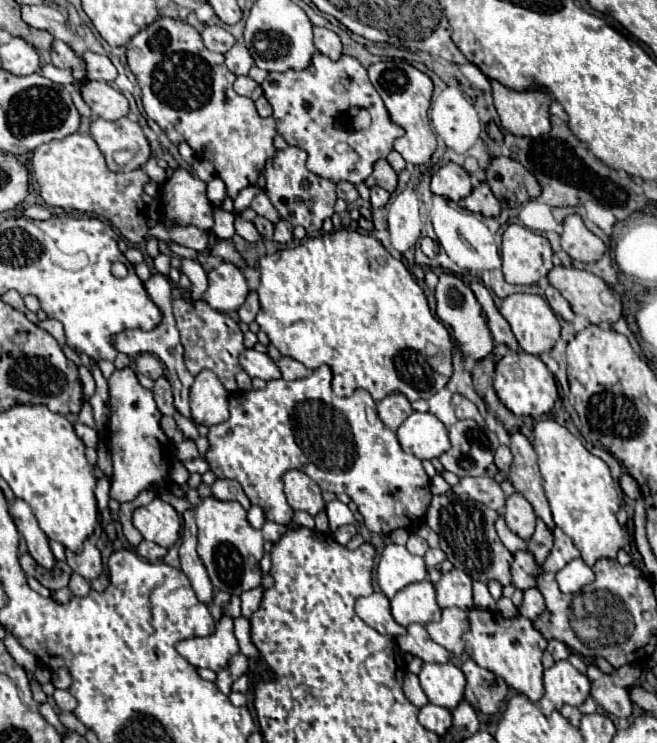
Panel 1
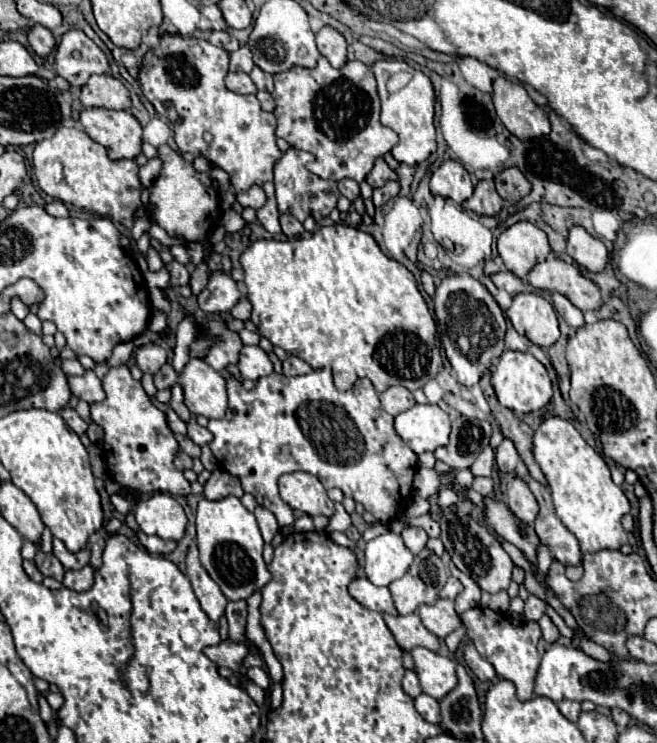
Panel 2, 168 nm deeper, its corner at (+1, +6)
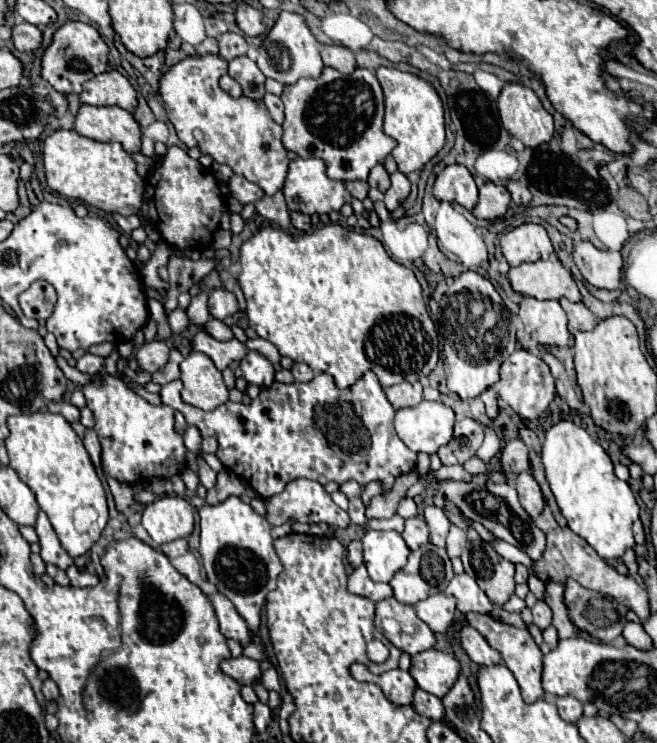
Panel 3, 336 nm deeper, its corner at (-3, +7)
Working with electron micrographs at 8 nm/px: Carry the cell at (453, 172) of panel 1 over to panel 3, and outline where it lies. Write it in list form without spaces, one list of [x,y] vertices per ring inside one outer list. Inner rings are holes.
[[[463,164],[447,166],[433,184],[433,194],[437,200],[457,202],[467,210],[477,204],[477,186],[473,174]]]

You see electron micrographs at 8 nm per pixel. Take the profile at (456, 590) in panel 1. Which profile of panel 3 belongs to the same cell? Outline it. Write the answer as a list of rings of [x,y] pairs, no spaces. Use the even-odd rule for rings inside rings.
[[[467,574],[453,576],[453,580],[445,588],[445,594],[447,596],[455,596],[457,598],[457,610],[461,610],[465,614],[467,612],[489,614],[493,610],[491,600],[479,590],[477,582],[471,576],[467,576]]]

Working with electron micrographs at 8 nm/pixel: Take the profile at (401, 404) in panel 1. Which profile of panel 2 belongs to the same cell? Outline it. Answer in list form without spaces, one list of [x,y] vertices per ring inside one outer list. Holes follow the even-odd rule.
[[[401,385],[389,387],[387,391],[379,393],[379,399],[381,399],[383,409],[389,415],[399,415],[399,413],[403,413],[403,411],[407,411],[407,409],[411,409],[415,405],[413,393],[407,387],[401,387]]]

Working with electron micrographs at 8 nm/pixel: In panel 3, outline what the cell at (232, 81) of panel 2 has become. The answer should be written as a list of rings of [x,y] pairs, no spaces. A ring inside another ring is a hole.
[[[223,76],[221,80],[219,80],[219,86],[227,92],[227,94],[231,94],[231,96],[241,96],[243,92],[241,92],[241,84],[237,84],[237,80],[233,80],[231,76]]]

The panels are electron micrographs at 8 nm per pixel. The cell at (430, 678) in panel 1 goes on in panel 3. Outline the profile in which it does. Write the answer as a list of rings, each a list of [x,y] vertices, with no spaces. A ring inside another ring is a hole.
[[[431,648],[411,658],[409,672],[421,690],[443,698],[459,676],[459,662],[451,654]]]

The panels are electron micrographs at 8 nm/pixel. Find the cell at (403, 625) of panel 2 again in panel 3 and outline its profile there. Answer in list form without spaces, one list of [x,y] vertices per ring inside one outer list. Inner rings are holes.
[[[387,598],[375,604],[375,628],[403,652],[411,656],[435,646],[435,634],[421,622],[411,606]]]

